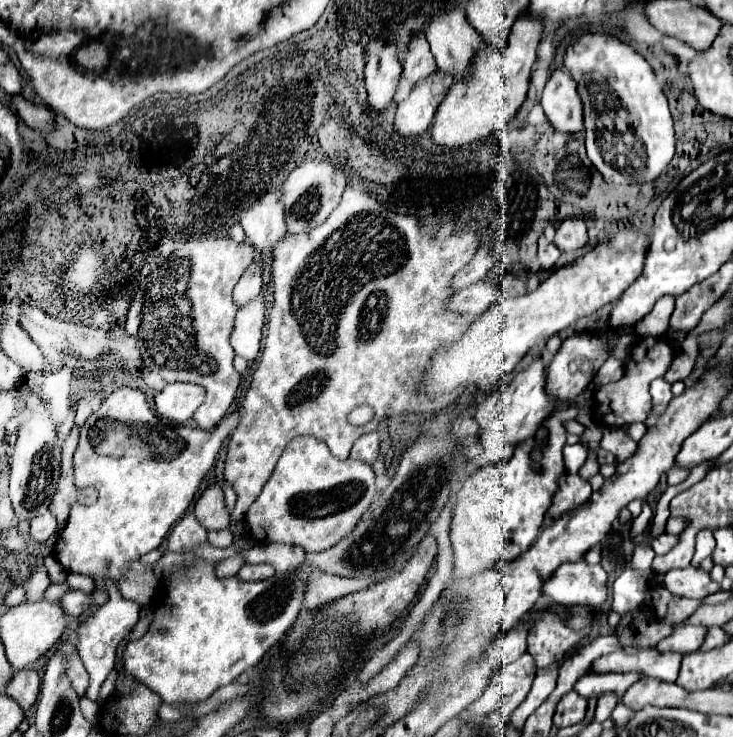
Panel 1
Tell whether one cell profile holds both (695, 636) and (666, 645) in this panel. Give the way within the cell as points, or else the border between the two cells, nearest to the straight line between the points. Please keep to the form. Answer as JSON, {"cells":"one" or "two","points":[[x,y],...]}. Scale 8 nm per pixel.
{"cells":"one","points":[[680,639]]}

